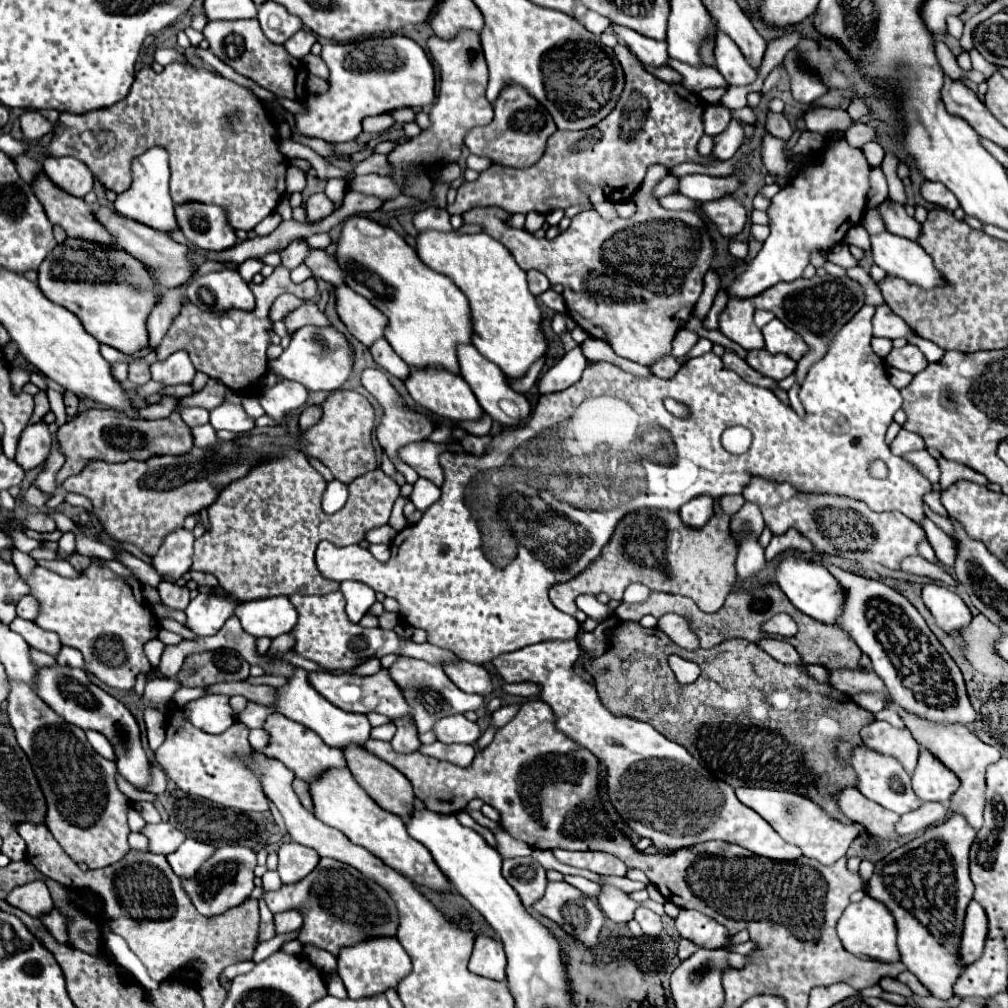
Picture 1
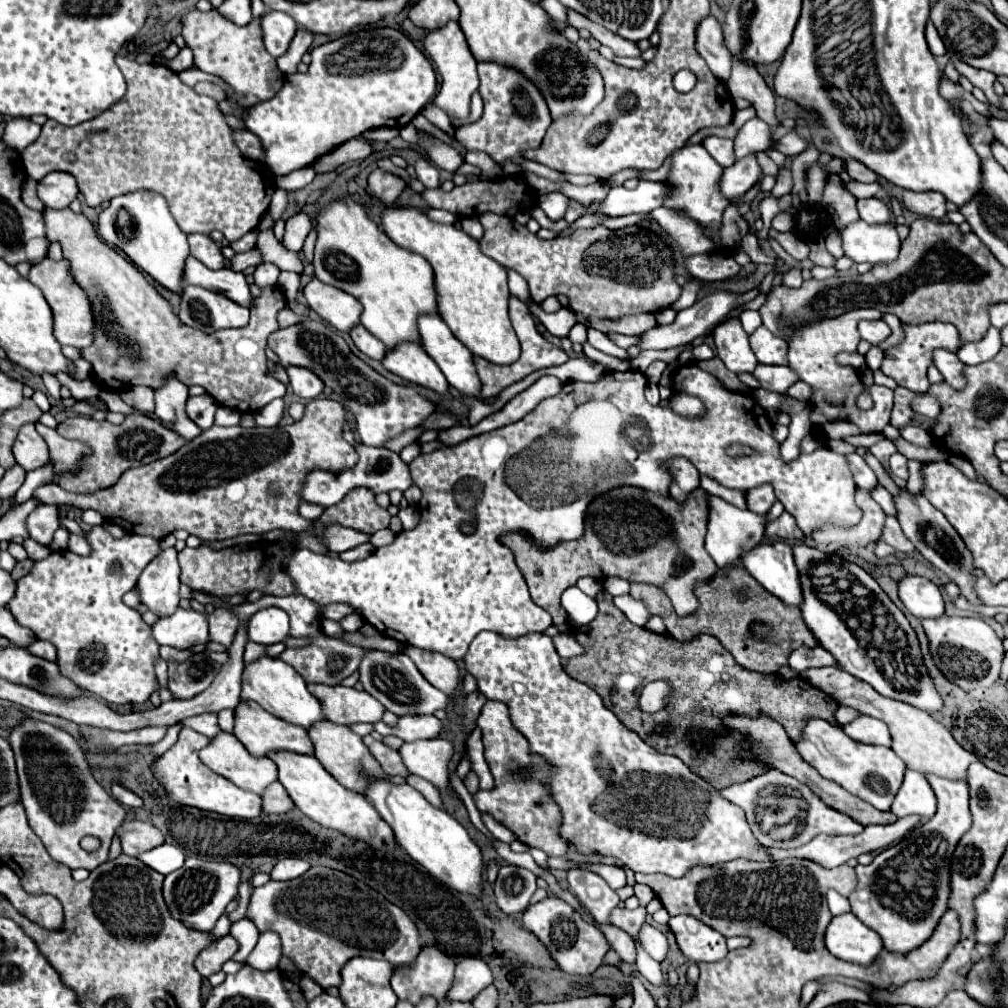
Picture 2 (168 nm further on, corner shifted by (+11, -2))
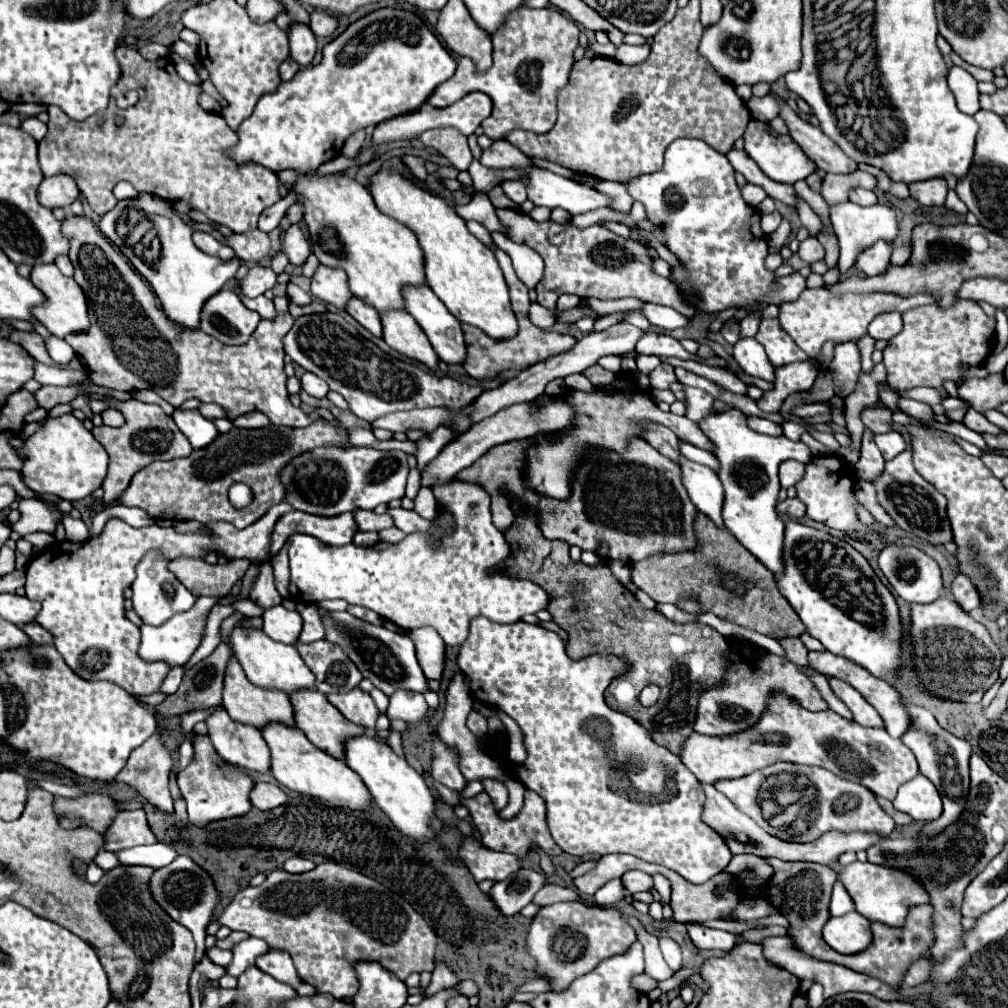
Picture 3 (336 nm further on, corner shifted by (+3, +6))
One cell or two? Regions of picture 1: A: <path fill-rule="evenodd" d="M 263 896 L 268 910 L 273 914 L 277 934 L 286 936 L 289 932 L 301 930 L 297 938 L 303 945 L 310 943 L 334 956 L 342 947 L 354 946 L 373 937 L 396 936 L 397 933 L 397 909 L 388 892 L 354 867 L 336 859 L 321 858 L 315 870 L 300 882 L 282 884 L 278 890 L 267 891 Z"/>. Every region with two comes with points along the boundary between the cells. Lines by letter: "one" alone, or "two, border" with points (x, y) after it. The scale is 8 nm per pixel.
A: two, border (273, 915), (276, 912), (295, 907), (301, 913), (301, 929)

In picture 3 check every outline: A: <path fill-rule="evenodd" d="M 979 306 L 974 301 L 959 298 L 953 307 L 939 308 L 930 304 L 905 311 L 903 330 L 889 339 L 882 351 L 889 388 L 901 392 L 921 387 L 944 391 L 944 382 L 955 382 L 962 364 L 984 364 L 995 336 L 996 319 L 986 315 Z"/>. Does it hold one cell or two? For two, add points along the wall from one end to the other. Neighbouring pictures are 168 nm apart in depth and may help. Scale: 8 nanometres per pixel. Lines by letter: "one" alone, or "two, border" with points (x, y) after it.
A: one

